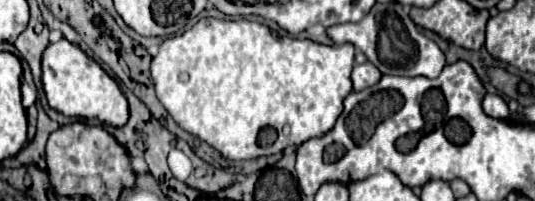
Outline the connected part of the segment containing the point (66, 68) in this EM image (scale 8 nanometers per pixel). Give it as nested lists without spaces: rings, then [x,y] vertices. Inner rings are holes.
[[[61,39],[43,51],[41,61],[41,83],[51,109],[67,115],[81,117],[85,121],[101,121],[111,127],[121,127],[129,119],[127,99],[113,77],[109,77],[103,67],[87,57],[77,45]]]

